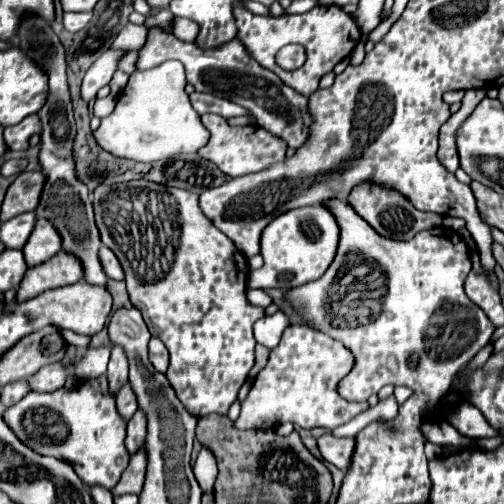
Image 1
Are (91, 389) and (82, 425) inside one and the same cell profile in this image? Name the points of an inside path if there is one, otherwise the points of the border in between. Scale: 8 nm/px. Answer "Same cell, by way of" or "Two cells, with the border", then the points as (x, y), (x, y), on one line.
Same cell, by way of (85, 407)

